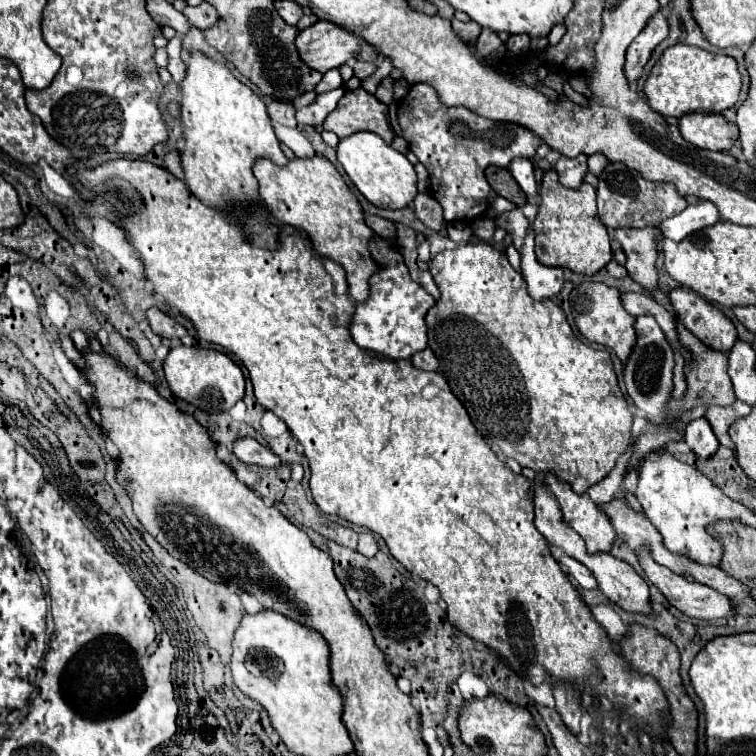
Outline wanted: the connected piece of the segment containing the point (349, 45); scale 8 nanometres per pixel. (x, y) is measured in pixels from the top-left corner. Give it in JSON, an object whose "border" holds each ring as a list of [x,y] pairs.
{"border":[[[316,21],[312,27],[300,31],[294,45],[300,59],[318,73],[350,63],[360,51],[358,37],[326,21]]]}

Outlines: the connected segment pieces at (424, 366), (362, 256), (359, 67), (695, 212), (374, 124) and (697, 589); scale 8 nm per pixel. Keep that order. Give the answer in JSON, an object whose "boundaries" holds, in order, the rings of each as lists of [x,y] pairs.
{"boundaries":[[[[424,349],[412,357],[412,365],[422,371],[438,371],[438,359],[430,349]]],[[[320,155],[288,161],[284,167],[260,159],[254,165],[254,177],[260,183],[260,199],[274,221],[306,231],[316,253],[334,259],[344,267],[352,299],[356,303],[364,303],[370,295],[370,277],[380,269],[368,249],[368,243],[374,239],[374,231],[366,225],[360,201],[348,189],[338,169]]],[[[356,61],[356,63],[354,63],[354,75],[356,75],[358,79],[364,79],[364,77],[372,75],[374,71],[376,71],[376,65],[374,65],[374,63],[364,63],[364,61]]],[[[702,201],[700,205],[688,205],[682,213],[664,219],[658,229],[666,239],[672,239],[680,243],[684,237],[688,237],[694,231],[700,231],[704,227],[710,227],[718,221],[718,211],[708,201]]],[[[362,87],[344,93],[344,97],[338,101],[338,107],[326,117],[324,129],[336,133],[340,139],[358,131],[372,131],[388,145],[394,139],[388,107]]],[[[640,547],[640,551],[638,551],[638,561],[640,561],[640,567],[644,569],[646,577],[662,591],[662,595],[668,599],[668,603],[670,603],[672,607],[680,609],[682,613],[686,613],[688,617],[712,621],[712,619],[720,619],[720,617],[734,615],[732,603],[728,601],[728,597],[724,597],[724,595],[712,591],[710,587],[704,587],[702,583],[692,583],[692,581],[688,581],[686,577],[676,575],[674,571],[670,571],[670,569],[664,567],[664,565],[658,565],[658,563],[652,559],[648,547]]]]}

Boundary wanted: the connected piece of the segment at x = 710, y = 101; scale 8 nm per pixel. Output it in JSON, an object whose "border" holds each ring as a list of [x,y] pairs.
{"border":[[[692,45],[668,47],[658,63],[652,67],[644,95],[648,105],[662,117],[682,117],[686,113],[722,113],[732,107],[740,97],[740,73],[736,61],[728,55],[716,55]]]}

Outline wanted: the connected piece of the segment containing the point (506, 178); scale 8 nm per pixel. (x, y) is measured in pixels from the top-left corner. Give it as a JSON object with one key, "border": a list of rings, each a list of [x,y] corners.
{"border":[[[488,167],[486,169],[486,179],[490,183],[490,187],[504,199],[516,203],[518,207],[522,207],[526,203],[526,195],[520,191],[518,183],[512,179],[508,169],[502,167]]]}

